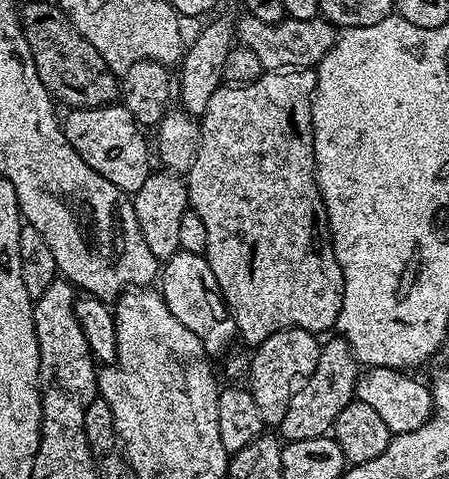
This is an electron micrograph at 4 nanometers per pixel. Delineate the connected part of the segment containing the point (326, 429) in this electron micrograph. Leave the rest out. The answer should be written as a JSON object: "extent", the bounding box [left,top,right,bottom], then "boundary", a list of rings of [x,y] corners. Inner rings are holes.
{"extent":[277,340,361,442],"boundary":[[[324,340],[317,359],[317,371],[313,371],[305,387],[301,387],[301,391],[289,399],[285,419],[281,419],[277,427],[278,436],[284,442],[328,436],[334,430],[337,415],[341,415],[341,411],[345,411],[345,407],[355,397],[355,382],[358,381],[360,372],[361,366],[346,341]]]}

